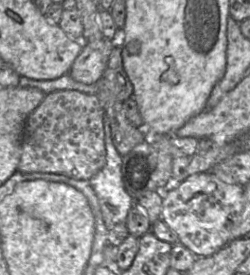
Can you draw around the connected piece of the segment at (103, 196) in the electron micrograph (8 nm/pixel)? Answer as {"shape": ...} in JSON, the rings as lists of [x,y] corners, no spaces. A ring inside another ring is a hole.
{"shape":[[[104,113],[106,164],[89,181],[100,204],[103,221],[108,230],[126,223],[129,210],[135,200],[125,189],[122,176],[123,156],[113,144],[111,127]]]}

